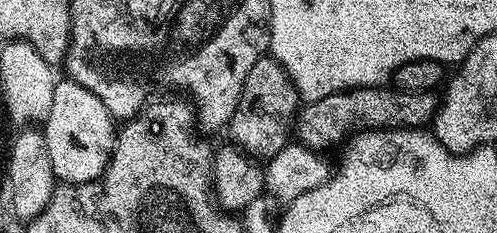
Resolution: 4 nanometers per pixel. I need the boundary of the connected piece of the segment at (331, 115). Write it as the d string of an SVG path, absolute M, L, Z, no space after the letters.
M363 86L358 90L338 90L315 102L307 102L296 113L293 134L298 145L316 152L327 152L330 146L339 146L358 130L377 130L381 126L423 126L434 123L439 113L441 98L436 91L409 92L383 86Z

